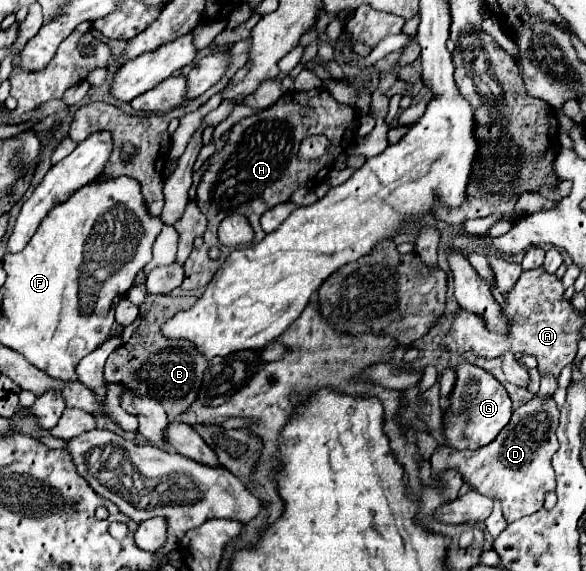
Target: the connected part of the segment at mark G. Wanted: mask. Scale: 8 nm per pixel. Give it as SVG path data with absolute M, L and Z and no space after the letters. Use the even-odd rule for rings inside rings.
M463 362L455 368L457 382L449 394L449 408L443 414L443 436L447 446L455 450L477 450L501 432L501 428L511 420L511 398L503 384L487 370Z

